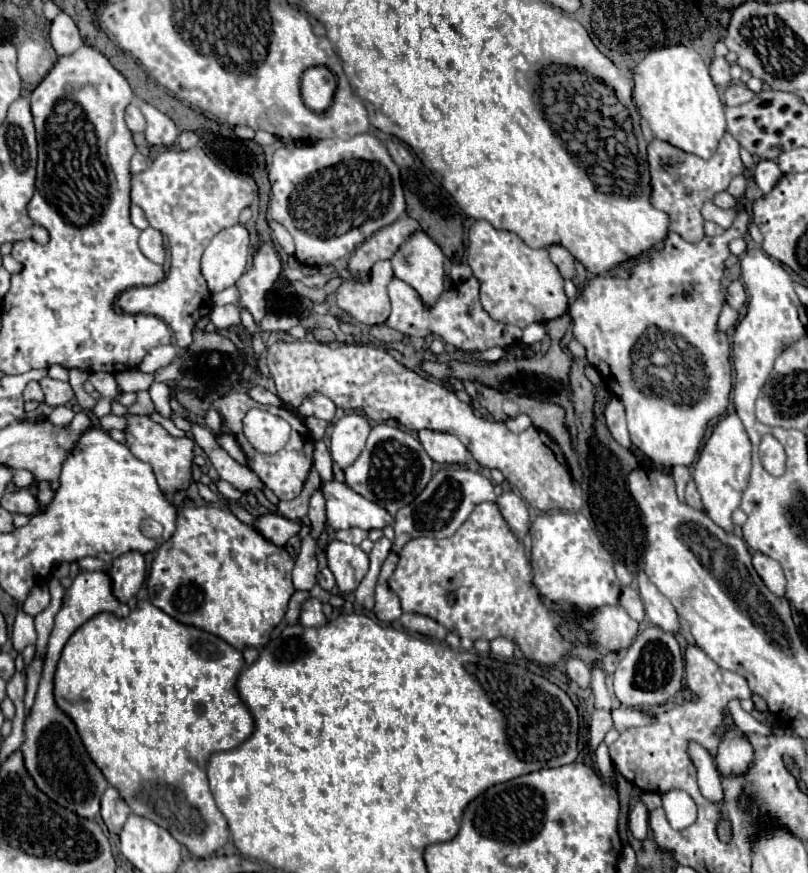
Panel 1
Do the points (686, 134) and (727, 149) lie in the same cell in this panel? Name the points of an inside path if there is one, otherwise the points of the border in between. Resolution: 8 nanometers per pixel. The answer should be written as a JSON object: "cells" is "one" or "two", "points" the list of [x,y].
{"cells":"two","points":[[652,136],[665,140],[672,144],[672,146],[684,150],[684,152],[696,154],[700,158],[710,159],[715,154],[722,136],[727,131]]}

